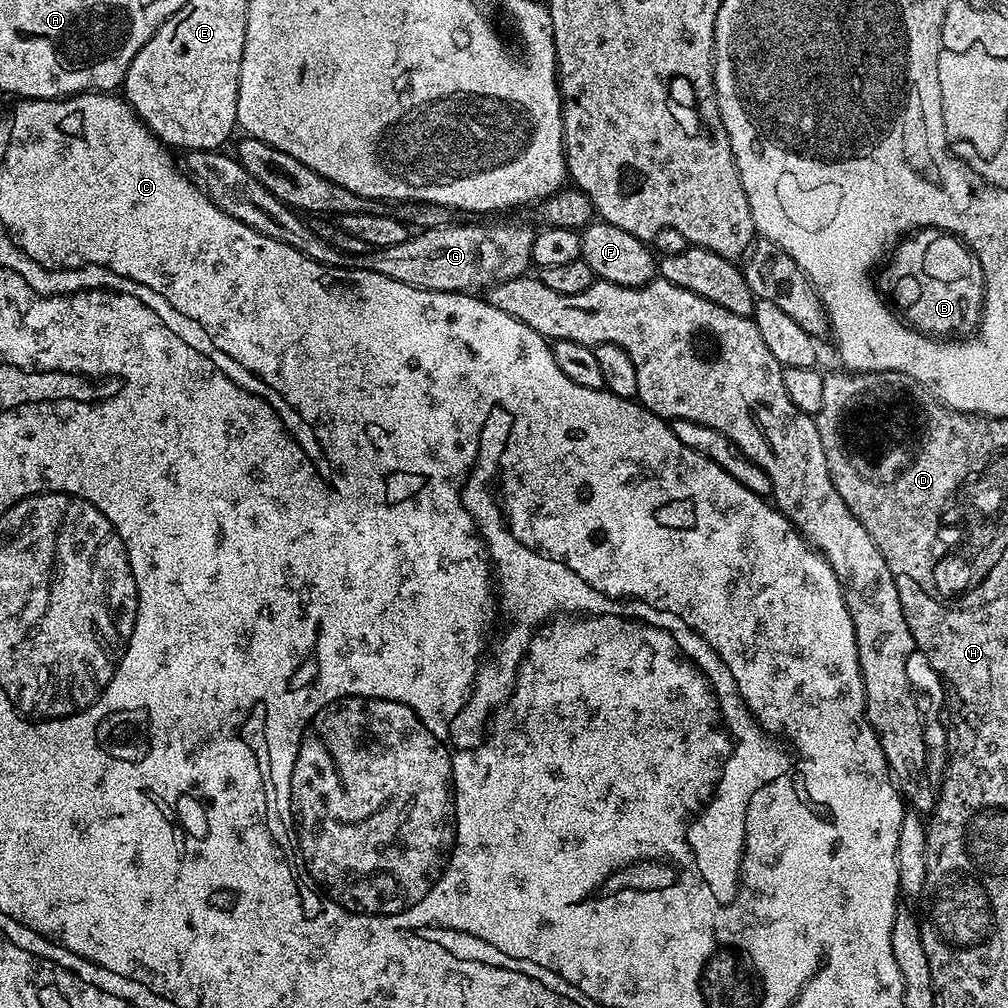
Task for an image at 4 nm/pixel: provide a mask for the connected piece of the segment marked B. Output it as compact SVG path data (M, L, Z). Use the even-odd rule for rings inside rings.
M934 228L919 229L897 243L883 268L883 291L890 300L892 295L891 303L916 331L933 338L964 338L975 333L984 312L984 271L963 240Z

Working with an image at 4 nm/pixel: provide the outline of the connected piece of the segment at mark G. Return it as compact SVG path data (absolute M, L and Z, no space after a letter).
M189 149L185 156L182 164L193 183L201 185L211 201L224 213L328 268L370 270L431 292L471 293L483 291L500 281L525 275L531 265L535 231L516 222L454 222L438 228L423 229L397 246L367 249L362 254L342 252L325 237L323 239L314 233L299 213L285 206L280 199L274 198L233 155L226 155L226 152L218 150L202 152Z

